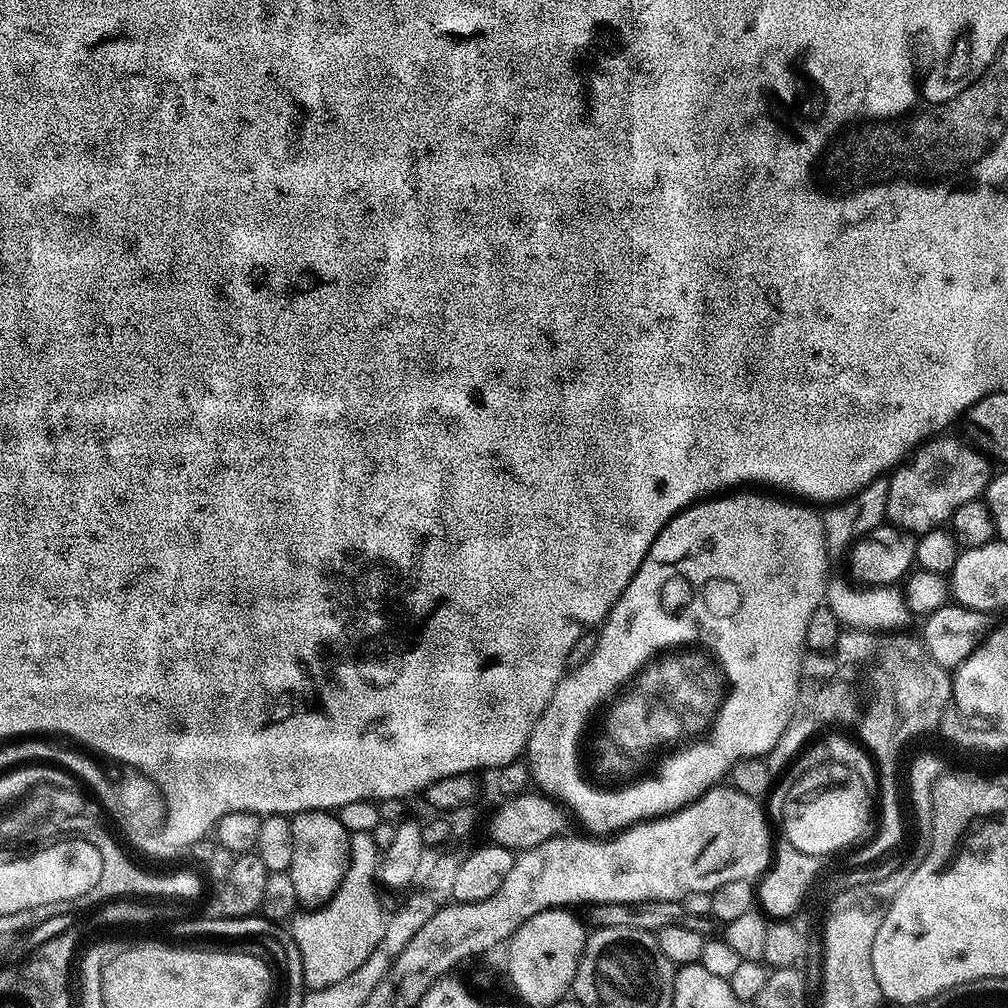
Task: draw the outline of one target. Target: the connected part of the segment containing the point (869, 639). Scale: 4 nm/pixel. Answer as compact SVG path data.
M863 630L841 631L831 652L805 655L800 670L800 678L808 678L806 682L810 682L810 712L816 712L816 720L830 720L830 730L843 730L855 737L864 751L871 756L880 777L880 833L869 844L859 845L861 865L864 866L879 861L884 856L883 852L894 847L896 839L900 836L900 792L896 789L896 767L900 764L900 755L903 754L904 747L915 736L920 736L931 728L939 729L945 719L944 711L947 708L949 710L953 703L952 677L949 669L932 659L929 649L919 639L911 640L908 636L900 635L904 634Z

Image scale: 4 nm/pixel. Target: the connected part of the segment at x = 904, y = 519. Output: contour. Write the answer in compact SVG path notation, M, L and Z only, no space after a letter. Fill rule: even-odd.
M947 436L921 443L911 459L901 463L887 477L887 519L895 527L913 534L928 532L931 528L947 525L954 510L958 510L962 502L979 500L985 495L989 479L994 472L989 457L971 443Z

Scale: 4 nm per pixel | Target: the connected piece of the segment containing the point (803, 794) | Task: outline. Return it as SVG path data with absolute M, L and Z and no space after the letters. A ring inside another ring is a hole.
M824 764L810 770L794 782L784 799L783 839L804 854L827 858L839 848L848 848L861 839L868 824L868 800L870 794L866 786L846 766ZM857 839L857 840L856 840ZM856 840L856 841L855 841Z

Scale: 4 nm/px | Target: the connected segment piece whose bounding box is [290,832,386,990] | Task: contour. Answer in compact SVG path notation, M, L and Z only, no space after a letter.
M370 832L351 833L348 869L336 893L323 904L308 910L306 920L297 914L290 921L298 954L302 954L302 983L305 989L315 990L342 982L342 978L354 974L354 970L370 958L370 950L374 950L382 938L386 912L380 909L380 900L376 897L382 855L381 849L376 849L376 838Z

